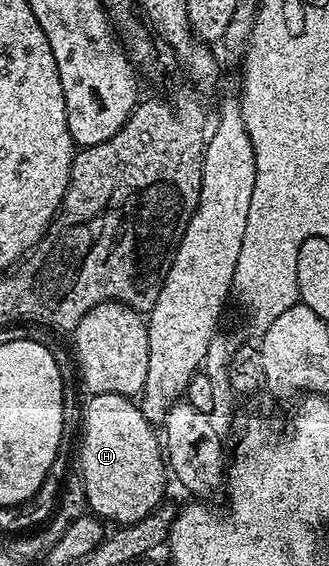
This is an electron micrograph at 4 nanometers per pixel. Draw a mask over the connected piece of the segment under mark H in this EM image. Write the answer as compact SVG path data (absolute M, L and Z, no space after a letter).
M91 394L85 400L86 407L82 410L82 447L78 450L76 470L84 480L89 513L107 523L114 522L110 524L117 524L119 527L131 526L132 523L147 518L167 497L168 463L164 457L159 431L142 415L142 407L134 398L115 394Z

